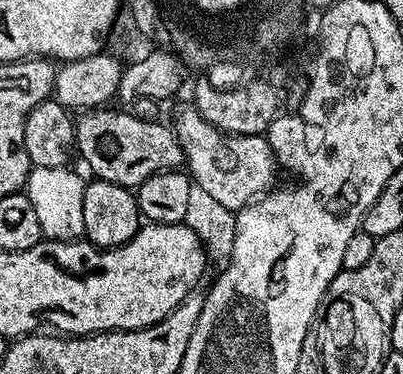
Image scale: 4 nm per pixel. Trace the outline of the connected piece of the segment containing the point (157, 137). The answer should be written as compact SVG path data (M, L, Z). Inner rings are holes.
M83 110L74 124L74 142L77 154L90 166L91 176L137 189L157 171L168 171L183 166L184 156L178 136L162 121L137 119L129 110Z

